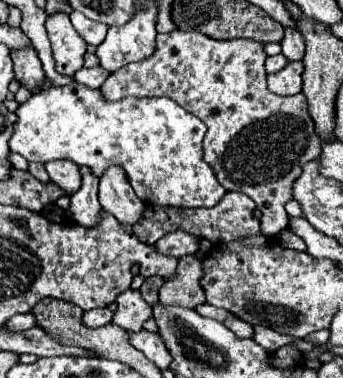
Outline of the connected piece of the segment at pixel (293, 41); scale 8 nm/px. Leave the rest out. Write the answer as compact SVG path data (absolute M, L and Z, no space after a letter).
M286 27L284 29L284 39L282 39L282 53L290 59L290 61L300 61L304 57L304 37L298 29Z

